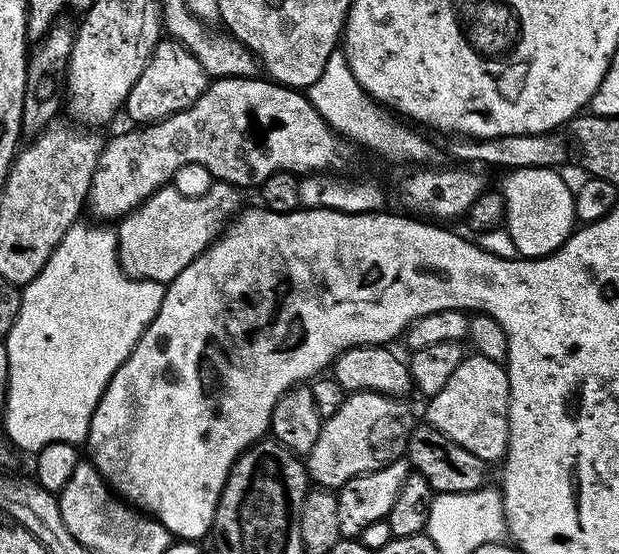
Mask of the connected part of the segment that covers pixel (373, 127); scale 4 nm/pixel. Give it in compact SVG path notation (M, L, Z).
M338 51L327 59L323 66L323 75L315 79L307 90L309 102L323 115L329 126L337 130L340 136L353 142L354 146L366 145L373 153L386 157L389 161L413 161L409 163L429 163L433 157L433 145L424 141L417 133L412 133L403 125L387 117L378 102L359 87L355 75L351 75L351 67L347 63L344 52Z

